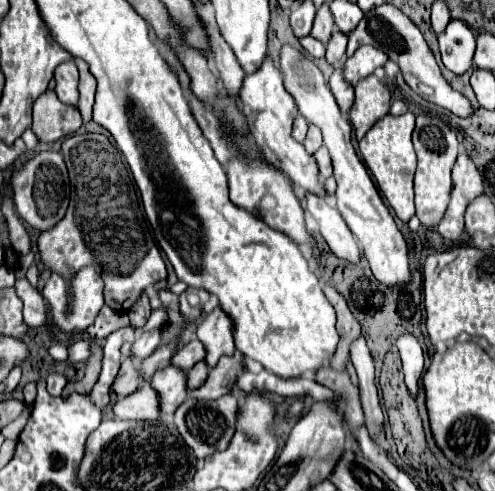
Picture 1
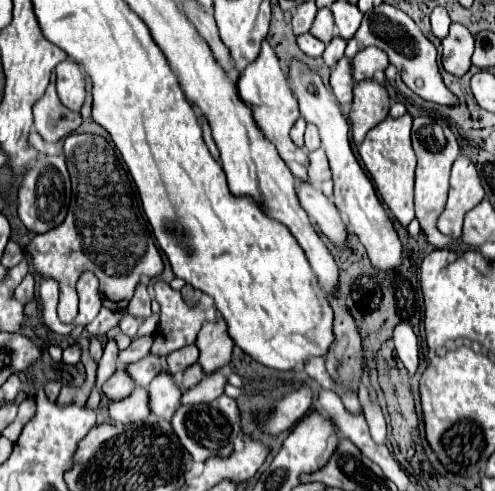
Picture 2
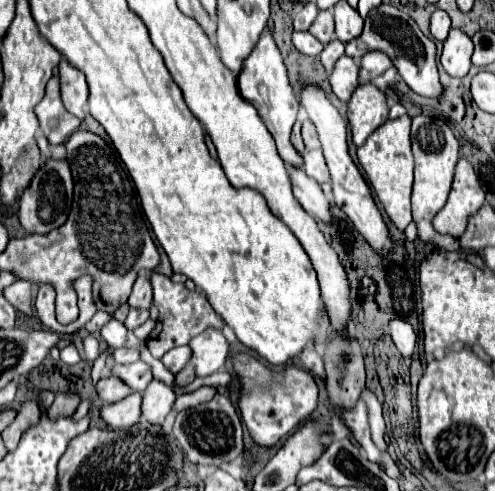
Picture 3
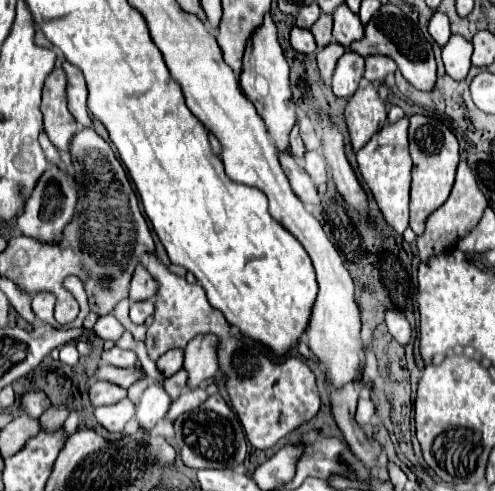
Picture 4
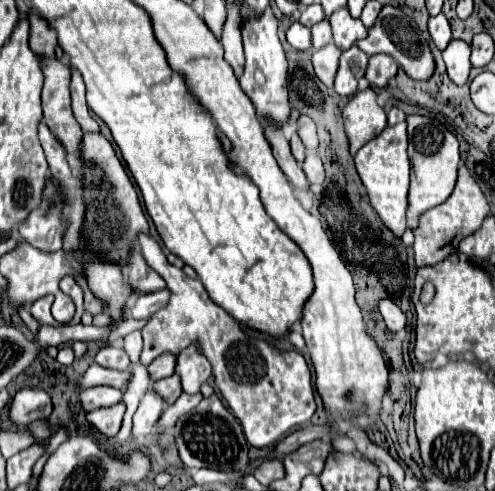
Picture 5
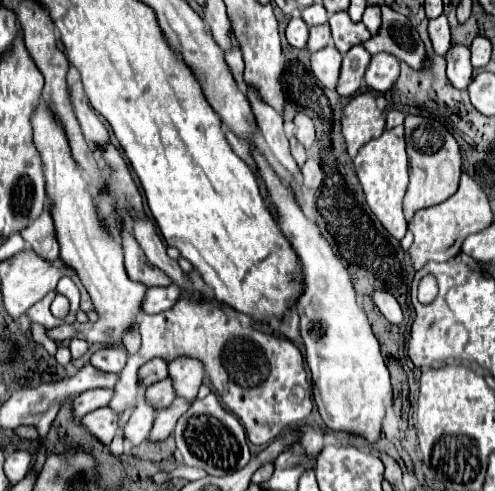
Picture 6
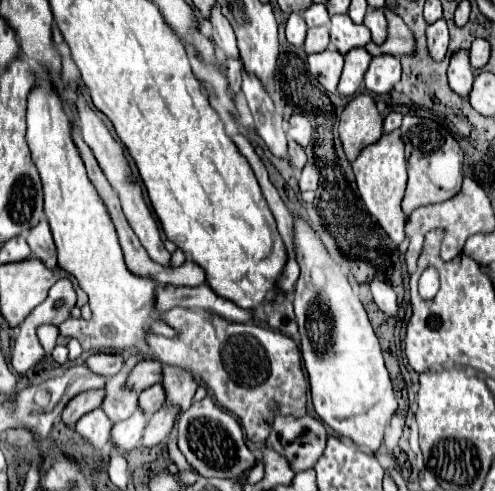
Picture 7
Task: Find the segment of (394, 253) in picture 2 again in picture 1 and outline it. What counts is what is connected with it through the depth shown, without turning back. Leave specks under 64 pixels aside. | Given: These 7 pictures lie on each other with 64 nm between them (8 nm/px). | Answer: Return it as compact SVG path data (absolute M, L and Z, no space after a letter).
M284 44L280 48L280 72L284 76L284 88L294 98L300 114L310 124L314 124L322 130L324 146L330 150L332 164L334 164L334 178L338 184L336 208L342 214L342 218L346 220L352 234L356 236L356 240L370 264L372 274L384 286L396 286L396 288L408 286L412 280L408 244L406 244L402 232L398 230L390 210L386 208L378 188L374 186L366 166L362 164L362 160L356 154L356 150L352 146L352 126L338 110L338 104L336 104L328 84L324 82L322 72L310 58L306 58L302 52L298 52L290 44Z

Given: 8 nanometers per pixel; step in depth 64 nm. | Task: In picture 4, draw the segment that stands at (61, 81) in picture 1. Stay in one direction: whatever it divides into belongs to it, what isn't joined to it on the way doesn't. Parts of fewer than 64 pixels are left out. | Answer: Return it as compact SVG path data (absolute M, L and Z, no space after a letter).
M64 62L62 64L64 72L66 72L66 80L68 80L68 86L66 86L66 98L68 98L68 108L70 108L70 114L78 120L78 124L82 124L84 128L90 128L92 126L92 118L90 118L90 112L86 108L86 84L84 84L84 74Z

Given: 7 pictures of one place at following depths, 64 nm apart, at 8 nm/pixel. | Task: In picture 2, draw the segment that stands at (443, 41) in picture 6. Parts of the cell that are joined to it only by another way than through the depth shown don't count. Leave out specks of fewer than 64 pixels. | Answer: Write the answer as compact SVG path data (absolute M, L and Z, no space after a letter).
M436 6L432 12L432 32L438 38L444 38L448 34L448 26L450 26L450 16L446 12L446 8Z

